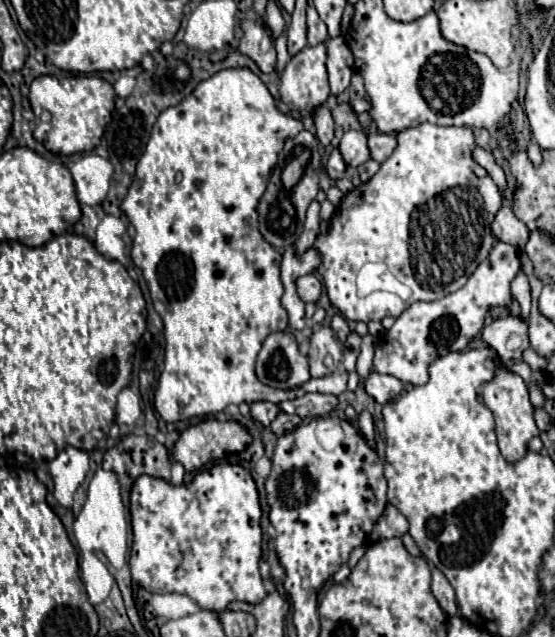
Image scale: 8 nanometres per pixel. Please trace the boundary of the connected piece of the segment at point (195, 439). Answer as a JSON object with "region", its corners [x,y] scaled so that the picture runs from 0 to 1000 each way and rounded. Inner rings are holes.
{"region":[[[366,659],[355,669],[341,669],[323,691],[315,694],[312,703],[312,722],[330,728],[333,741],[348,741],[366,735],[369,728],[384,725],[384,722],[398,722],[413,713],[431,713],[441,706],[441,700],[452,694],[452,684],[445,681],[445,675],[427,666],[427,662],[391,662],[391,659]]]}

